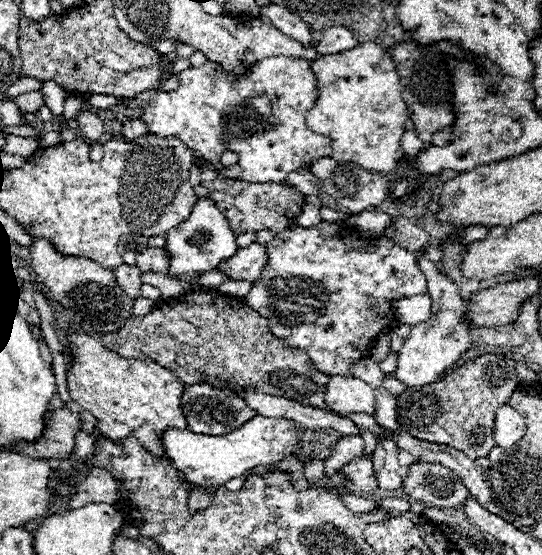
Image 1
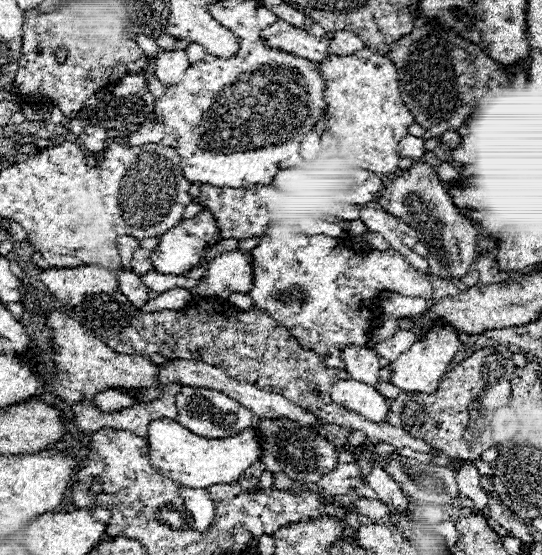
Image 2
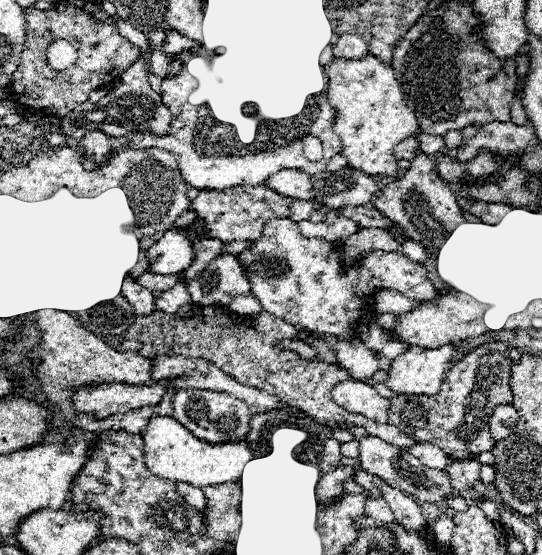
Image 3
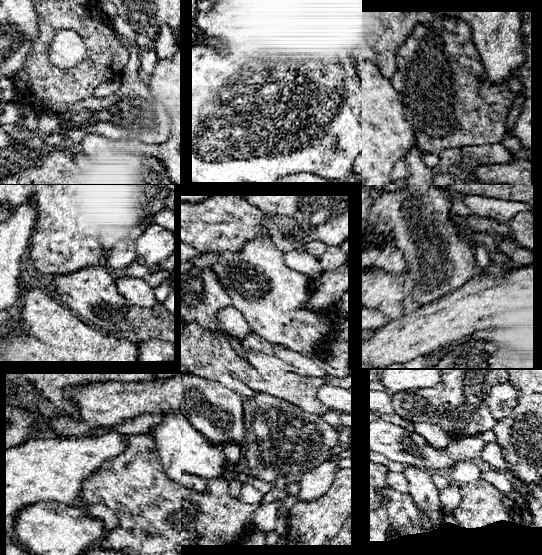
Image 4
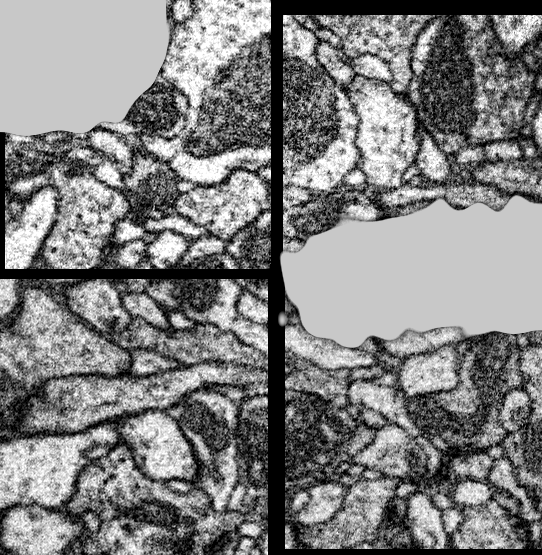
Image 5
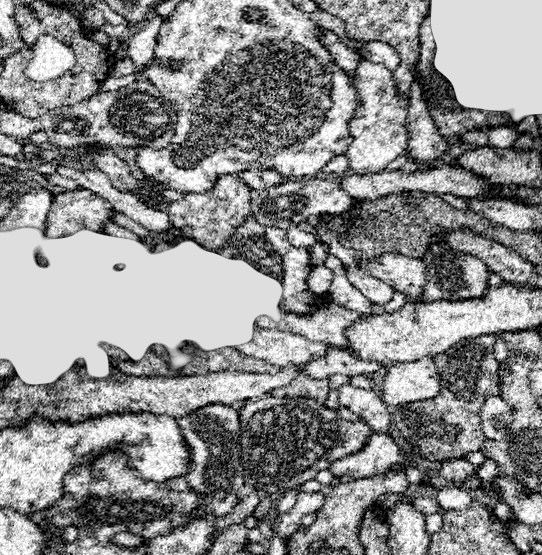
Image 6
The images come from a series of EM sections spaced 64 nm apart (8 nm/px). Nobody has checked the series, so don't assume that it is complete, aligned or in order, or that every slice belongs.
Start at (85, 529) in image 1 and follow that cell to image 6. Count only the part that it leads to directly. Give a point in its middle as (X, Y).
(4, 540)

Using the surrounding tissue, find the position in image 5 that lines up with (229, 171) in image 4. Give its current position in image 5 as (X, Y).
(226, 162)

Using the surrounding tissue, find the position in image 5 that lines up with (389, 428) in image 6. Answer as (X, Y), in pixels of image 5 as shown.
(406, 423)

